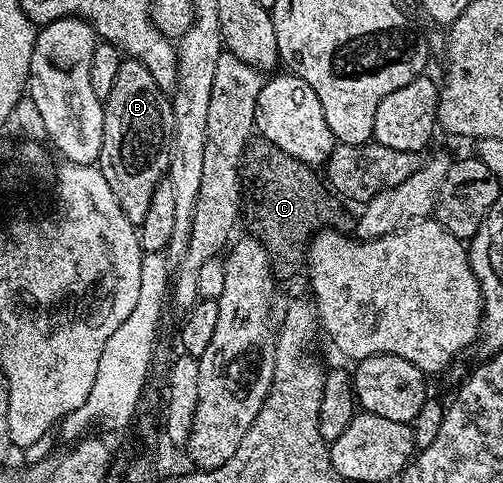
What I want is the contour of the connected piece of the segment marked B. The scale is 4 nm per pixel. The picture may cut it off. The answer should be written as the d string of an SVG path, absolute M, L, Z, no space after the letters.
M125 58L118 77L114 77L114 89L110 89L110 97L103 104L104 132L98 166L110 185L110 193L114 193L119 208L126 213L126 221L138 225L146 218L150 197L154 197L157 184L167 176L174 154L176 122L172 101L158 89L158 81L150 77L150 69L144 63Z

